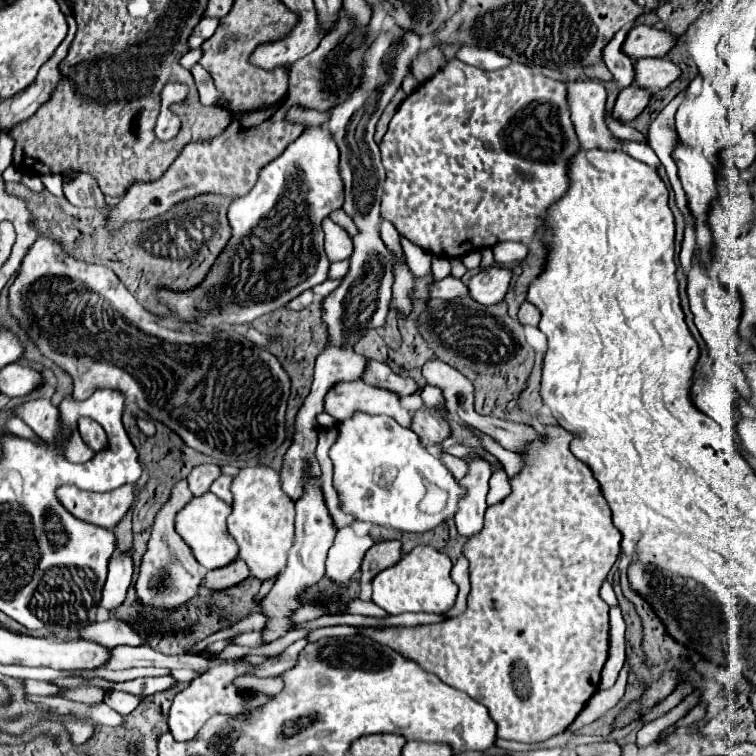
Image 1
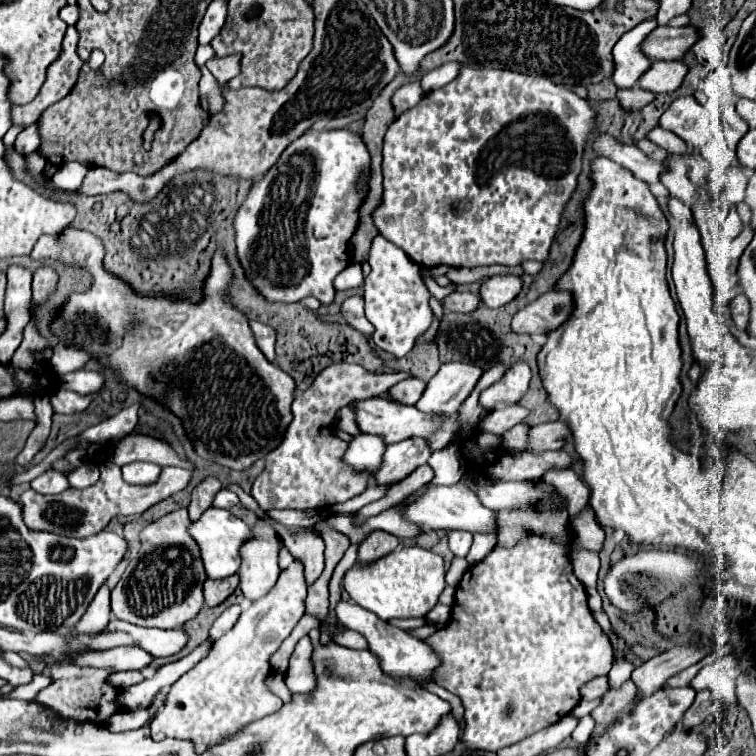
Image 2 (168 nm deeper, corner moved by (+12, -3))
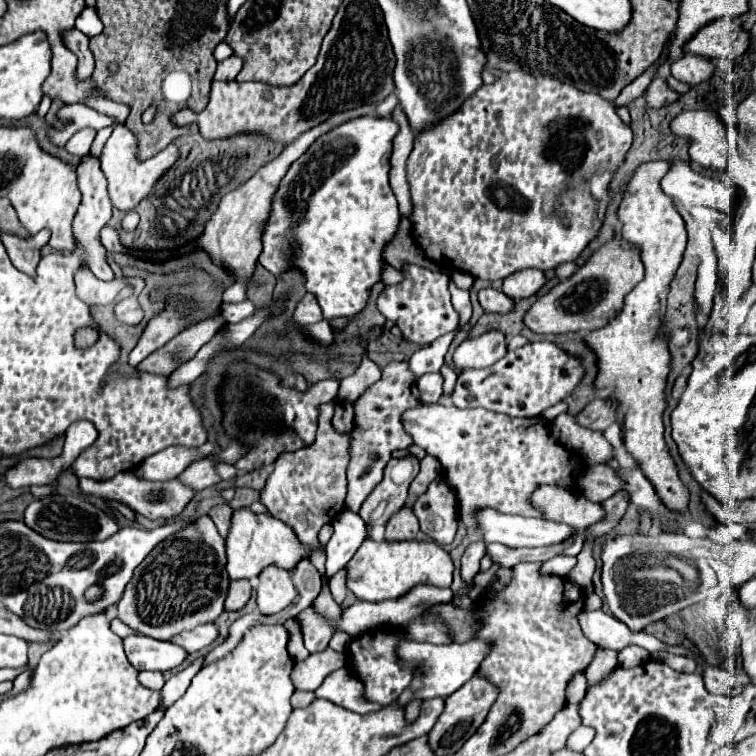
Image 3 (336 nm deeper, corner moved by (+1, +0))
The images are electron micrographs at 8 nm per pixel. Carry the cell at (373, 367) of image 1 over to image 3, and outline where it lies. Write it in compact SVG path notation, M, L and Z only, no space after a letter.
M429 373L423 375L417 383L421 393L421 403L437 403L443 395L443 377L441 373Z

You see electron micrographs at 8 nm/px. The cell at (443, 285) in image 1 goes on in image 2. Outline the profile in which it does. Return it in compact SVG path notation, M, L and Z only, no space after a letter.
M452 292L446 300L444 300L444 306L446 310L452 310L452 312L472 312L480 306L480 296L478 294L472 294L472 292Z

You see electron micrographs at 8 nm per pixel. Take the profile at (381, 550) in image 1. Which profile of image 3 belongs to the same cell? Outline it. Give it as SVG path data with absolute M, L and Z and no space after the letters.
M405 505L401 511L397 511L385 529L387 541L413 541L419 535L419 523L415 515L411 515L411 507Z

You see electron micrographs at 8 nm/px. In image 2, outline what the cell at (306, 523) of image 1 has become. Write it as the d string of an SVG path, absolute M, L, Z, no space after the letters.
M296 560L288 570L282 570L278 576L276 586L258 602L252 602L238 618L238 622L210 648L208 656L204 656L192 670L188 670L184 676L180 676L166 698L166 704L158 710L158 714L150 722L152 740L164 740L164 738L178 738L178 740L190 740L194 742L194 748L198 754L204 750L232 738L238 734L244 726L250 722L256 722L260 718L266 718L268 714L274 714L284 704L276 694L270 692L266 686L266 678L272 672L270 656L280 648L284 638L290 636L292 628L298 624L298 620L304 614L304 600L306 600L306 580L304 580L304 568Z

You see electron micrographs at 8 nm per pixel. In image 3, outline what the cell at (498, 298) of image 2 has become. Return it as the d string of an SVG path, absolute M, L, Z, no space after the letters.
M523 269L519 273L511 273L507 279L503 279L503 293L511 299L523 299L535 295L545 285L543 271L535 269Z

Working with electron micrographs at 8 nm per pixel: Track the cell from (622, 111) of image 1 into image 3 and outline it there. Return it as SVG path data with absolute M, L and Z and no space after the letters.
M655 77L649 83L649 87L645 89L645 95L643 95L647 107L663 107L663 105L673 103L677 97L679 97L679 93L671 91L663 77Z

